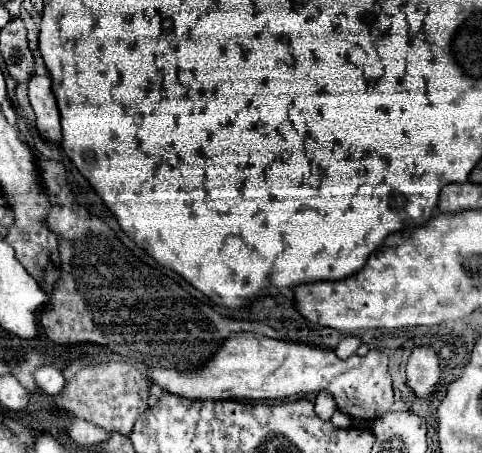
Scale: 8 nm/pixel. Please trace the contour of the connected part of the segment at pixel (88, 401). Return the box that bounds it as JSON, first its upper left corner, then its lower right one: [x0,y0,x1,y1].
[57,361,149,435]

